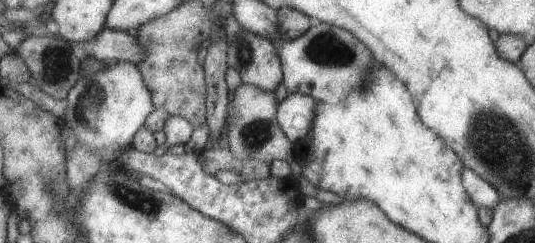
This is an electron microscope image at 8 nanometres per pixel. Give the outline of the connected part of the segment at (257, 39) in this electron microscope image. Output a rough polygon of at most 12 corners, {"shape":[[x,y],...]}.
{"shape":[[241,29],[227,47],[240,83],[273,92],[283,81],[275,44]]}

